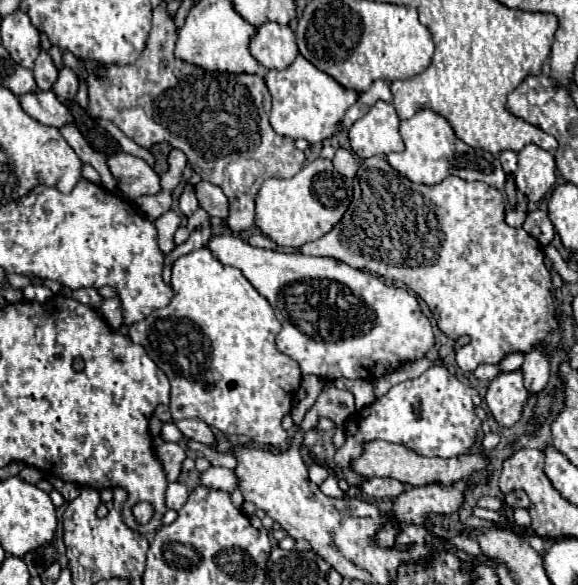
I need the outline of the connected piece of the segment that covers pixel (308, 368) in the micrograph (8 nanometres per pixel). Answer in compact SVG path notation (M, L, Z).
M231 232L213 236L207 246L213 250L217 260L229 266L237 266L257 288L257 292L269 300L277 320L283 326L277 334L277 348L299 362L303 376L315 374L321 380L377 380L387 372L391 374L409 362L425 358L425 354L435 346L433 326L421 312L417 298L405 288L387 286L379 277L366 270L351 268L333 258L253 248L241 238L235 238Z

